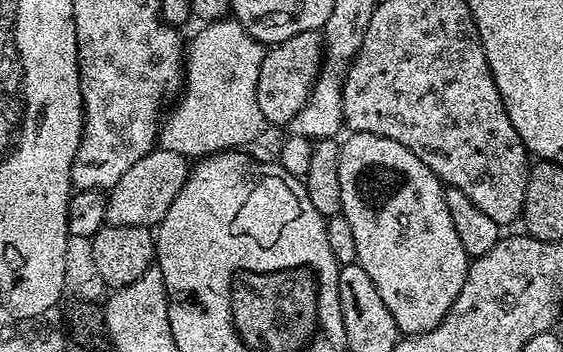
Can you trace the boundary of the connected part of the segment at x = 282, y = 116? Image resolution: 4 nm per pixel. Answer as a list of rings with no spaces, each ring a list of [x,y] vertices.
[[[320,31],[295,34],[283,42],[272,45],[259,66],[259,110],[263,110],[266,125],[281,124],[288,126],[291,118],[303,110],[309,100],[313,83],[323,67],[323,36]]]

